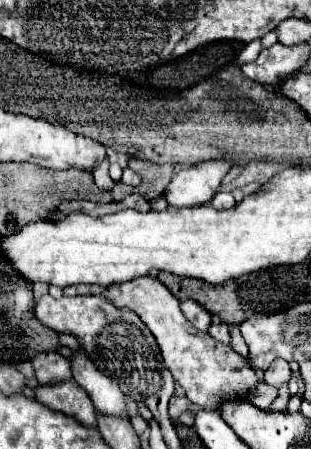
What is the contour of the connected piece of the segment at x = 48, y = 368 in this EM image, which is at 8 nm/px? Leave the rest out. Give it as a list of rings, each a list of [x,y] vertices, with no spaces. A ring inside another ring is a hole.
[[[59,353],[35,355],[35,359],[31,363],[35,367],[35,373],[37,373],[37,379],[41,385],[53,385],[53,383],[73,379],[69,361]]]

